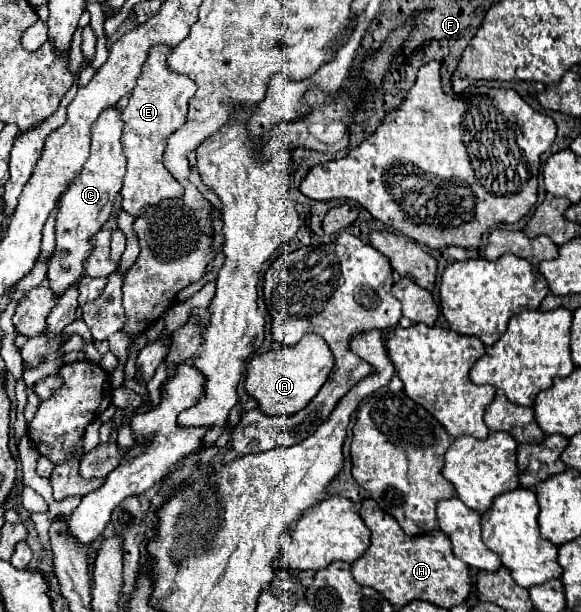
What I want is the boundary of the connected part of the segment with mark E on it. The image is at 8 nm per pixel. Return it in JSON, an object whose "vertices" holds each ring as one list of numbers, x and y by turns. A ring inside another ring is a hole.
{"vertices":[[155,45,149,53,149,59,143,65,143,71,137,79,137,87,131,91,127,105,123,109,125,131,121,135,123,153,127,155,127,173,123,177,123,203,121,207,137,217,145,205,157,205,161,199,181,197,183,189,173,179,173,175,163,165,163,151,167,137,185,123,187,103,195,93,195,85,189,77,173,73,167,65,167,55,173,51,169,45]]}

